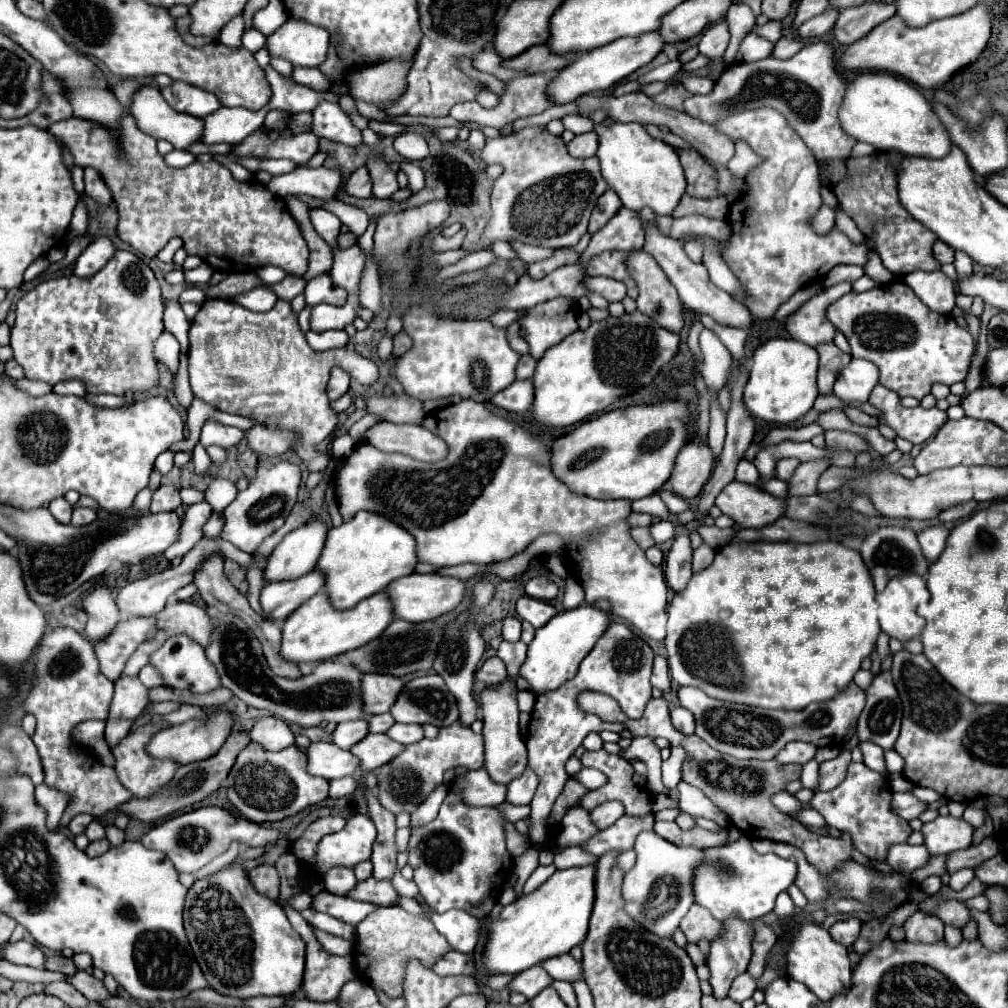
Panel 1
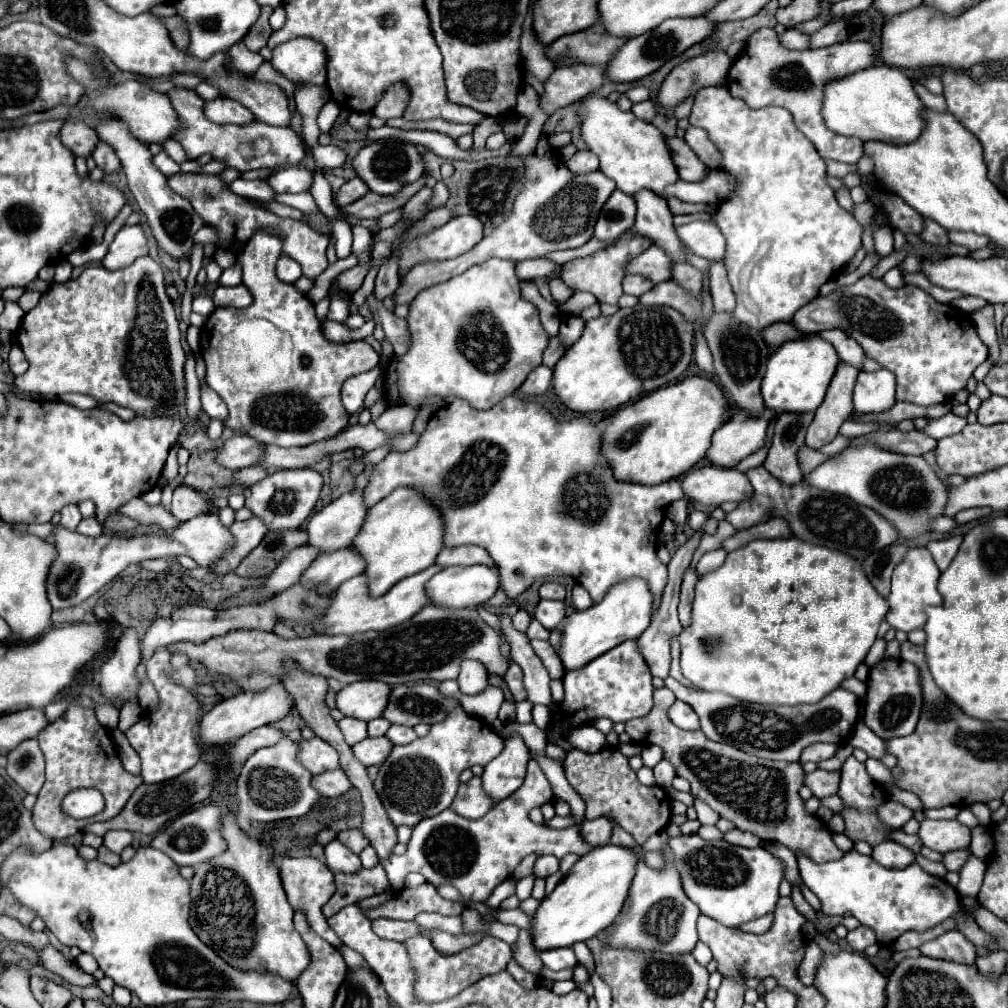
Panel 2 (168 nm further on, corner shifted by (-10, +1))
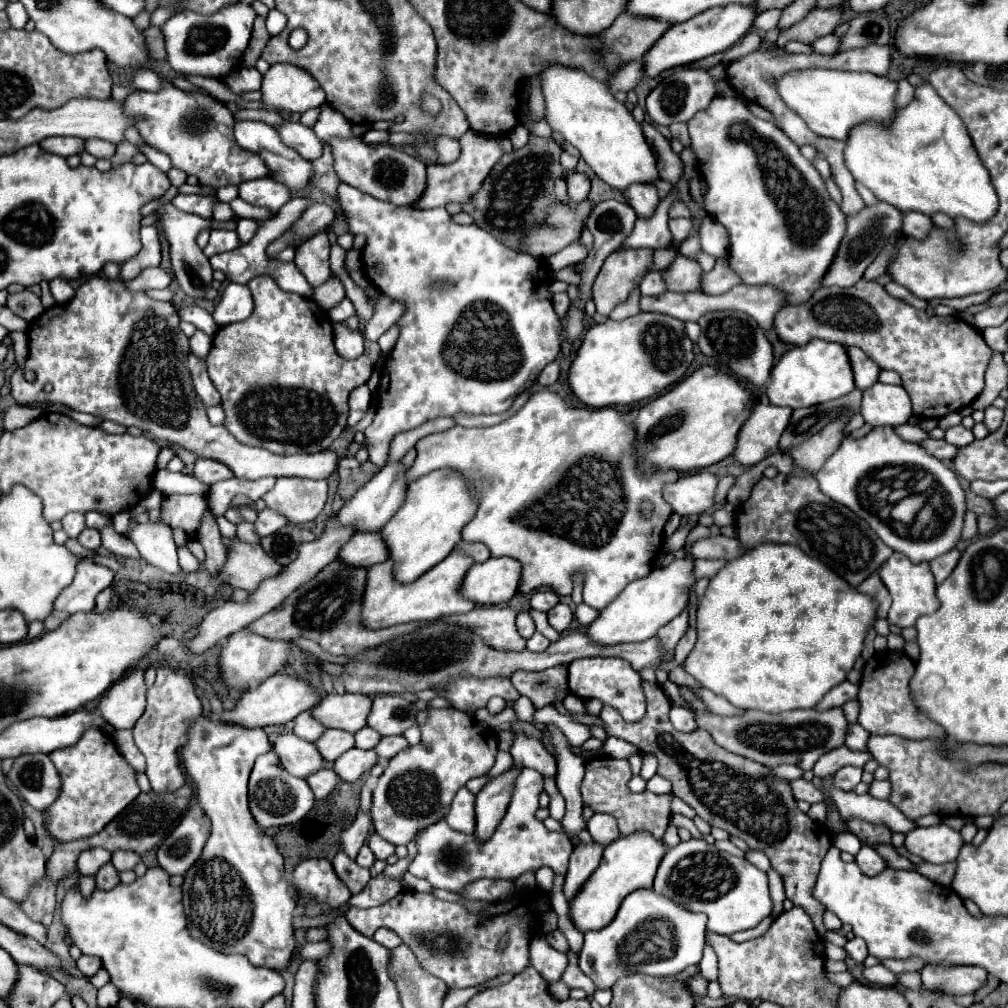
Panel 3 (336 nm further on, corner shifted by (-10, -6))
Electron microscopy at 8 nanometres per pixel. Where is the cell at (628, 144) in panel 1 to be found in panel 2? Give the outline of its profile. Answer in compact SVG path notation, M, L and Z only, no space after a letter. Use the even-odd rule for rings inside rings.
M586 97L580 107L582 137L590 151L600 159L600 169L616 183L620 191L634 197L638 191L648 189L668 199L666 187L678 181L678 171L672 161L664 133L652 123L636 119L632 111L620 111L616 103L602 97Z

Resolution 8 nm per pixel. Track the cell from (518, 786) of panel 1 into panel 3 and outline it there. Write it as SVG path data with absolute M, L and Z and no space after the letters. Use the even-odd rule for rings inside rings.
M520 770L514 780L514 792L508 804L508 810L496 828L494 836L488 842L478 842L474 836L464 836L444 824L444 820L428 826L418 836L418 854L410 862L408 872L430 882L432 888L444 888L456 892L464 884L480 878L504 878L516 880L528 870L538 870L550 866L558 874L566 874L568 858L572 854L572 844L562 832L550 832L535 813L539 808L539 796L542 792L542 774L536 770Z

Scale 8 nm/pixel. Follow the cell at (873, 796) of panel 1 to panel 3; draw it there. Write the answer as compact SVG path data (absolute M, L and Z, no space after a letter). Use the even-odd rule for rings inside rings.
M844 766L840 768L834 776L832 776L832 784L840 790L846 790L850 792L858 782L860 782L860 776L862 776L862 768L856 768L856 766Z

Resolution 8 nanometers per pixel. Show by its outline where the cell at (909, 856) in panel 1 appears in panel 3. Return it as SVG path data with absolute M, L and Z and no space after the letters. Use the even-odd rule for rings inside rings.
M862 846L856 854L856 864L866 876L876 876L886 868L886 862L878 856L878 852L870 846Z

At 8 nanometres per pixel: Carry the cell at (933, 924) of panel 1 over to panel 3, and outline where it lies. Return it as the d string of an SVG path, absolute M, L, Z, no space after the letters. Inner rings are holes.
M922 968L922 982L928 990L942 990L948 994L974 994L988 982L988 972L982 968Z

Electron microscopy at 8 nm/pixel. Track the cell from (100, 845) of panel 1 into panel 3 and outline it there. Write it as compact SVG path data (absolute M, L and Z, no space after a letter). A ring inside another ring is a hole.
M106 864L104 868L100 868L100 872L94 876L94 880L96 880L98 890L112 890L120 884L118 872L116 872L116 868L112 868L112 864Z

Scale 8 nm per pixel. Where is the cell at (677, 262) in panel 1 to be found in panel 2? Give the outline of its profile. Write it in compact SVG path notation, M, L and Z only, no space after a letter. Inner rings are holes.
M652 191L636 193L636 223L634 229L646 237L650 237L672 261L686 261L686 245L676 235L676 227L672 223L672 213L662 197L656 197Z

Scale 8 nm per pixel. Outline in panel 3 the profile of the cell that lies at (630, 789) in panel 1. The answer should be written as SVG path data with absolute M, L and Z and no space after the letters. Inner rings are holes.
M600 756L586 764L586 776L582 780L582 798L586 806L592 806L594 812L612 814L618 822L618 830L622 836L628 836L638 830L648 830L656 838L662 838L666 826L670 824L670 802L672 794L652 794L648 790L634 794L628 788L628 780L632 778L628 760L616 760L610 756Z

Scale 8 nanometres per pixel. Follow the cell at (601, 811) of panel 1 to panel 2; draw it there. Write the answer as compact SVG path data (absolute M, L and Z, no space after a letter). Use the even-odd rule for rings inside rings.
M598 817L598 819L592 819L592 821L584 821L584 825L580 825L580 829L582 829L584 839L590 845L600 847L604 843L610 843L610 837L612 837L612 831L614 831L614 823L608 817Z

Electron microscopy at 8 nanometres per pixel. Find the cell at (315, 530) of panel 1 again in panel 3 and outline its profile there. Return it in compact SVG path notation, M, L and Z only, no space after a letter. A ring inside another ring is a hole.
M390 462L386 464L374 478L362 486L352 500L344 504L344 508L338 512L338 520L342 524L352 524L356 530L380 530L394 514L396 510L404 504L404 496L408 490L406 482L406 472L408 468L402 462Z

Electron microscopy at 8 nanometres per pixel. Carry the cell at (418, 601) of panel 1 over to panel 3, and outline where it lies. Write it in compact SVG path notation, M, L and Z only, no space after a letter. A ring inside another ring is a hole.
M488 558L482 564L474 564L462 584L464 598L474 604L504 604L508 602L520 584L522 564L514 558Z

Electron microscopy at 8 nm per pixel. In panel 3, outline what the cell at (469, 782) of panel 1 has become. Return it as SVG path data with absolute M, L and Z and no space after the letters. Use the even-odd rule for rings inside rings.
M460 788L458 794L454 796L448 814L444 816L444 820L448 822L448 826L452 830L464 832L464 834L472 834L474 832L474 824L476 824L476 816L474 816L474 800L476 796L468 790L468 788Z

